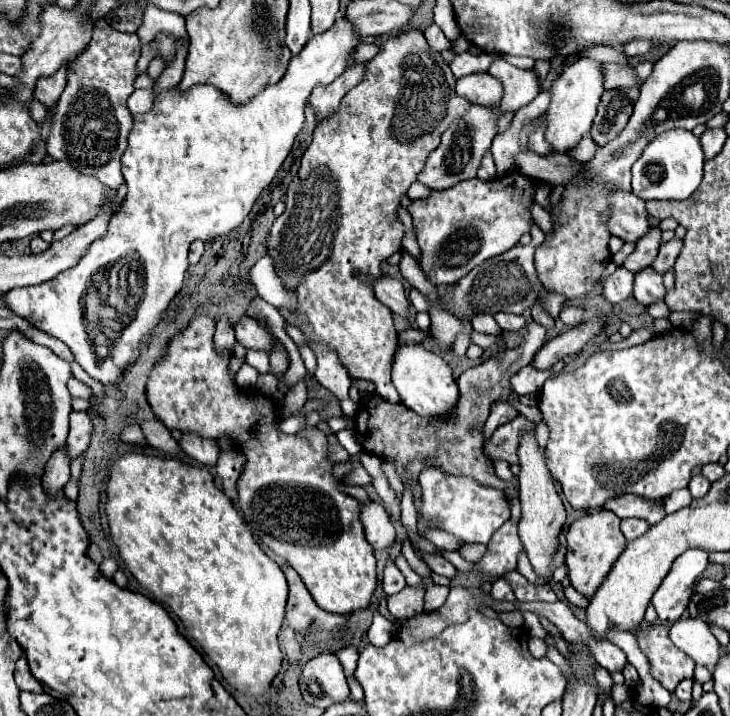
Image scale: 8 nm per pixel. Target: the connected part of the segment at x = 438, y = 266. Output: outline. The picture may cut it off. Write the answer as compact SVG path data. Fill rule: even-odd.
M513 170L507 176L487 180L487 182L479 178L471 178L469 182L459 182L457 186L451 186L449 190L433 192L429 198L415 200L409 206L409 212L413 216L413 228L417 234L417 242L421 246L421 270L425 272L425 276L435 286L455 284L479 262L513 248L519 242L519 238L527 234L533 226L531 206L535 204L533 200L535 188L537 188L537 180L527 178L521 172Z

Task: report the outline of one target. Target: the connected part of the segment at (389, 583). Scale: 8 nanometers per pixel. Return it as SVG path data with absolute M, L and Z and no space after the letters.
M393 560L387 562L385 566L385 576L383 576L383 588L385 588L385 594L397 594L405 588L405 578L403 574L399 572L399 568L395 566Z

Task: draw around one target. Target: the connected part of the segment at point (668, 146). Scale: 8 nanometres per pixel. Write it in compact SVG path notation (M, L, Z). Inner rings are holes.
M669 130L653 138L633 164L633 194L641 200L685 200L701 184L705 156L699 138L689 130Z

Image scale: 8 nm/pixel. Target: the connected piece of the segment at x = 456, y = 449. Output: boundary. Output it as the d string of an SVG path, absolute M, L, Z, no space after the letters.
M525 310L523 316L527 320L527 334L525 334L521 346L513 348L511 352L499 354L499 358L489 358L481 366L469 368L467 372L463 372L457 378L459 400L457 400L457 410L453 410L453 414L449 414L449 418L421 418L403 404L387 402L377 392L365 396L359 404L359 412L355 416L355 428L353 428L355 438L367 454L375 454L379 458L393 460L395 470L405 486L407 486L407 482L411 482L411 492L415 498L415 508L417 508L417 528L419 528L421 536L423 536L425 528L437 528L437 526L429 526L429 522L425 522L425 518L421 518L421 514L419 514L421 486L419 486L417 478L419 478L421 470L425 470L425 468L433 466L451 476L469 476L469 478L475 478L477 482L481 482L483 486L511 492L509 482L503 482L501 478L497 478L495 470L493 470L493 462L489 462L483 456L483 438L485 438L483 426L489 416L491 404L497 400L505 402L509 398L509 394L513 392L511 382L509 382L511 376L517 374L523 366L529 366L533 354L545 344L547 330L531 318L529 310Z

